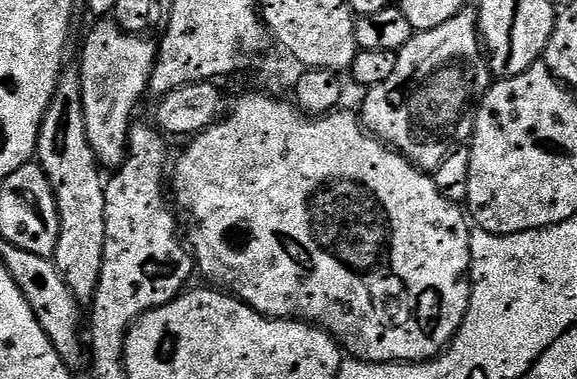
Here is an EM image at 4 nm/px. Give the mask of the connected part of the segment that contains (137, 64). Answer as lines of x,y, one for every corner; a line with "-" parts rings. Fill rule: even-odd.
102,18
90,28
82,44
82,101
88,140
99,165
117,170
126,161
134,107
147,95
150,75
158,60
158,44
145,35
126,32
113,18

